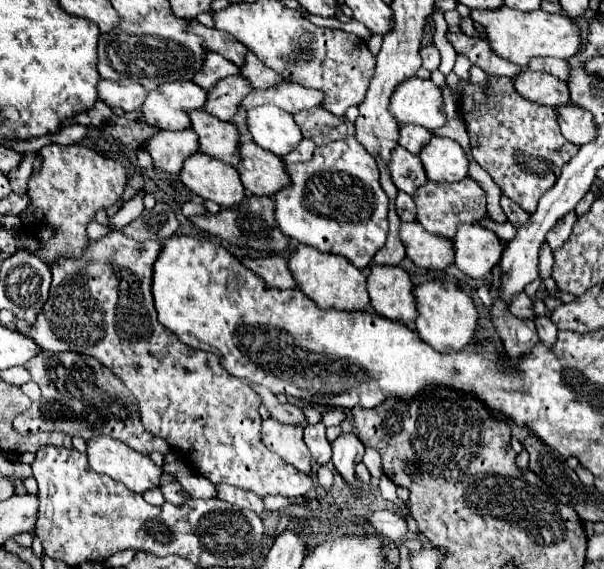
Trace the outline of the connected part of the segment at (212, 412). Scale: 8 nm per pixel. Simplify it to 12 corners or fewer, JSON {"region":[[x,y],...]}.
{"region":[[161,245],[59,257],[45,351],[99,359],[143,427],[211,483],[305,495],[261,401],[157,321]]}

